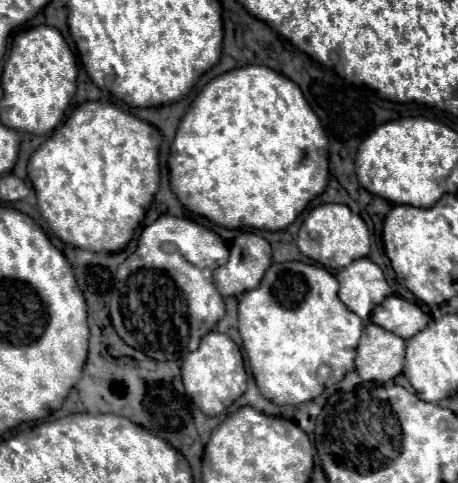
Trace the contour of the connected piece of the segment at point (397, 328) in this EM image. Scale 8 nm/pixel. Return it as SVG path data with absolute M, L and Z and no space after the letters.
M388 296L384 304L378 304L372 310L372 322L382 326L388 332L408 340L428 324L428 316L412 302L400 296Z

